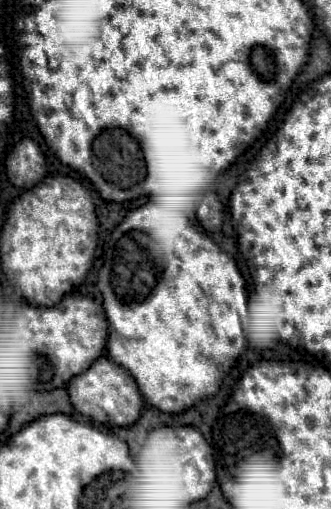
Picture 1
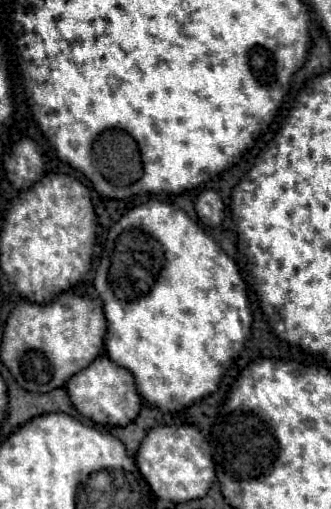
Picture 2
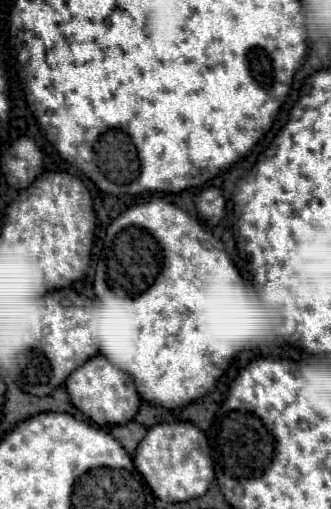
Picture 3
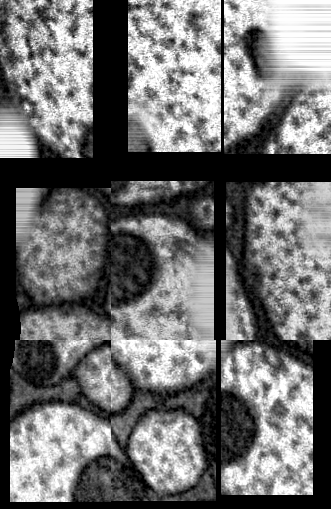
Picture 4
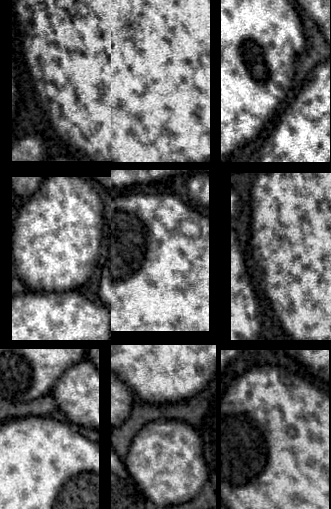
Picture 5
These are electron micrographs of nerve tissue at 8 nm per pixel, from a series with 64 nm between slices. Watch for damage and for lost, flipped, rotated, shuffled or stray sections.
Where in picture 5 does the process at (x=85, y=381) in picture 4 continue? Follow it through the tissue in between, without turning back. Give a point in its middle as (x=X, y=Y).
(x=90, y=400)

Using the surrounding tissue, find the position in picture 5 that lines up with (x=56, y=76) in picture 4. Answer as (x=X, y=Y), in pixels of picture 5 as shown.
(x=85, y=79)

